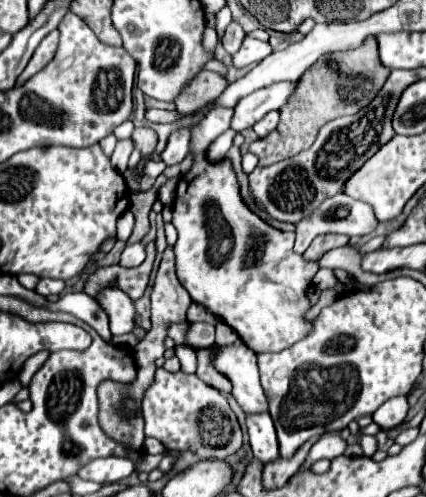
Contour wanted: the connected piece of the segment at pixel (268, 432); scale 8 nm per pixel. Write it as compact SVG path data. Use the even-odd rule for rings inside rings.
M269 412L247 414L247 430L249 430L249 444L255 458L267 464L269 460L275 460L279 456L277 436Z

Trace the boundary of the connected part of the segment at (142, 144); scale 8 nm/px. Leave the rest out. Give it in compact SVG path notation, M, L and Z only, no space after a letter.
M137 128L133 130L133 140L135 140L135 148L141 150L141 154L151 154L153 148L155 148L155 132L151 132L149 128Z

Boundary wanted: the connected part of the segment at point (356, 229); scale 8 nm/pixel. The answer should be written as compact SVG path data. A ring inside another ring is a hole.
M335 194L331 198L327 198L315 212L311 212L309 216L305 216L303 220L299 220L295 224L295 252L297 254L303 254L309 244L313 242L313 238L321 236L321 234L345 234L349 238L353 236L367 236L371 234L375 228L377 228L377 218L373 216L373 210L365 204L365 202L359 202L359 200L353 200L345 194Z

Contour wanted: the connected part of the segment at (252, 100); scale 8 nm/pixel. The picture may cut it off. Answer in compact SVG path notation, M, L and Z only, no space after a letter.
M277 82L241 98L231 118L231 130L241 132L245 128L251 128L267 112L279 110L281 104L285 104L285 100L289 100L289 96L293 94L293 88L295 82Z

